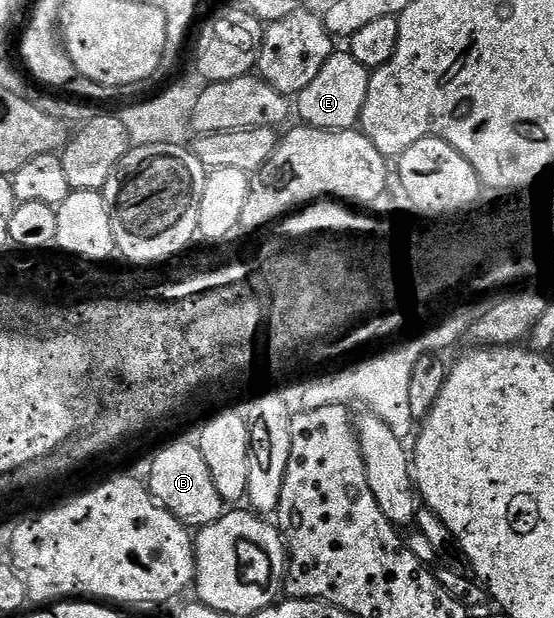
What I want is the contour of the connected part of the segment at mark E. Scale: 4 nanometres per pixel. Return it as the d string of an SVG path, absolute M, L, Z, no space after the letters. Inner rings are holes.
M337 50L331 58L327 58L327 62L323 66L323 70L319 70L319 74L311 82L311 86L307 86L307 90L303 90L295 98L295 112L302 116L304 123L311 128L326 128L332 132L343 132L353 130L358 127L361 111L367 102L367 90L369 89L370 69L364 68L362 64L351 55L348 50Z

